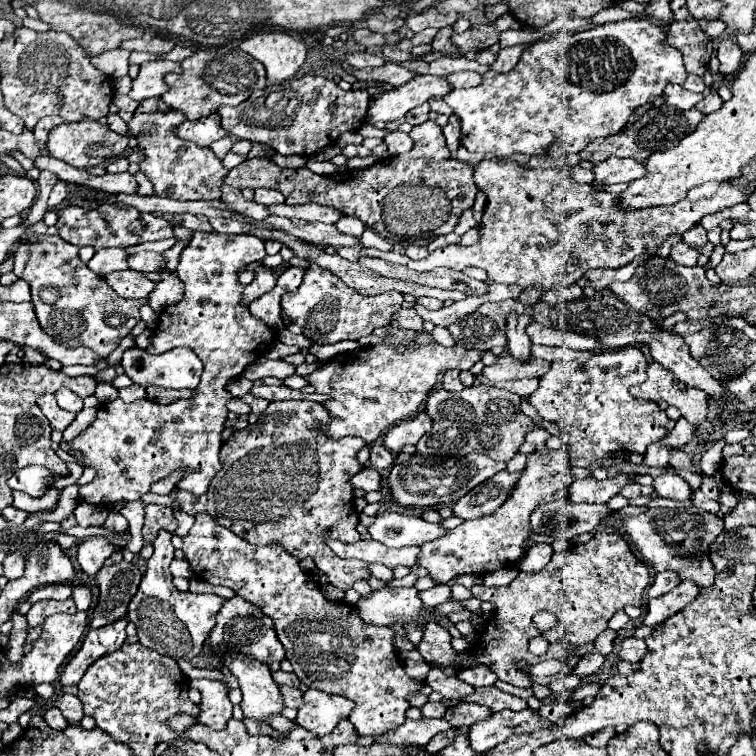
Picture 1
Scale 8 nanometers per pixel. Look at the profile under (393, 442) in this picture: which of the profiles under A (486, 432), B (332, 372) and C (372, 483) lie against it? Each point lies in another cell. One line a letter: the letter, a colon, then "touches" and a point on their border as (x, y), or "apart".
A: touches (430, 428)
B: touches (403, 419)
C: apart

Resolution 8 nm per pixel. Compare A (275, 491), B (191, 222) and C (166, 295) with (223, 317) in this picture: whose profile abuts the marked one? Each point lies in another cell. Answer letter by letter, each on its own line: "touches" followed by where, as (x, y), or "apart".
A: touches (212, 478)
B: touches (204, 231)
C: touches (182, 296)

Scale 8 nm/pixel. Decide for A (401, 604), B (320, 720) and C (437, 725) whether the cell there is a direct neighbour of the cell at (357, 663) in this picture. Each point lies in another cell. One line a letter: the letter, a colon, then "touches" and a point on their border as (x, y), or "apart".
A: touches (366, 622)
B: touches (337, 694)
C: touches (392, 729)

